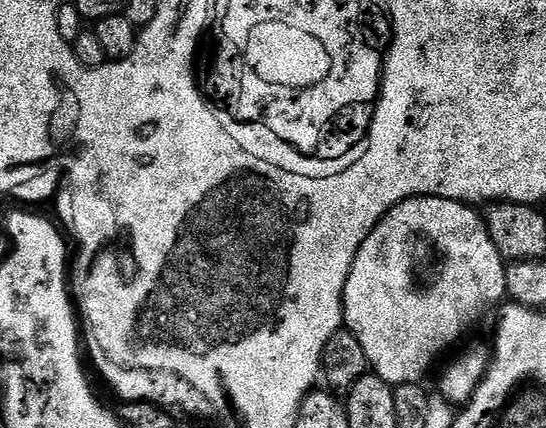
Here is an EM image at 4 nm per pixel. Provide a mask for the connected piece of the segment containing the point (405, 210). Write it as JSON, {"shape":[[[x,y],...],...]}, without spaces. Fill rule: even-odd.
{"shape":[[[418,195],[416,199],[405,199],[397,207],[392,207],[386,215],[375,225],[375,229],[365,238],[359,253],[353,262],[351,273],[347,277],[345,286],[345,318],[344,326],[355,337],[359,337],[359,345],[363,345],[363,353],[367,353],[367,361],[372,374],[383,377],[383,381],[400,385],[402,383],[415,383],[424,380],[424,375],[433,367],[433,362],[444,353],[448,347],[453,347],[500,299],[506,298],[505,269],[506,260],[501,258],[495,241],[491,241],[489,227],[480,214],[476,215],[474,208],[467,203],[456,203],[450,199],[440,199],[430,195]]]}

